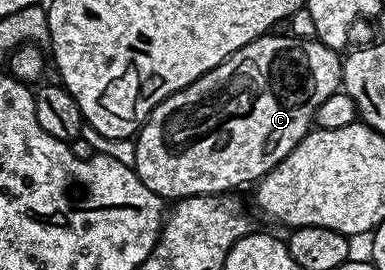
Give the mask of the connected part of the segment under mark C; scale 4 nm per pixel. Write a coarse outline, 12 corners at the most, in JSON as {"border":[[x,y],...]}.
{"border":[[259,36],[148,114],[164,201],[262,180],[340,91],[340,53]]}

